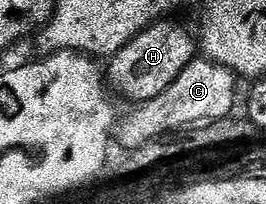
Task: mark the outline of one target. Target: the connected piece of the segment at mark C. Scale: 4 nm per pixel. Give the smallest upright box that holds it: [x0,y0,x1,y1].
[115,57,238,152]

